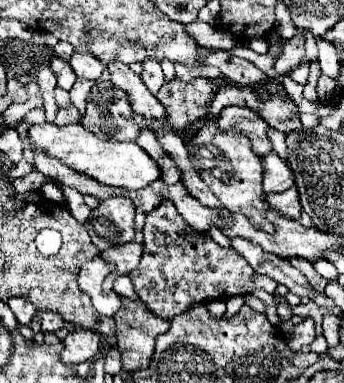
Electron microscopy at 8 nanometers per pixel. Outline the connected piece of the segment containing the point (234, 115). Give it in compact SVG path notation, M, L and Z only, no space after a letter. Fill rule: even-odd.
M227 106L221 110L219 120L217 120L221 130L237 128L237 132L245 132L251 140L251 148L257 156L267 156L271 148L271 140L267 138L267 122L257 116L257 112L249 108L239 108L239 106Z

